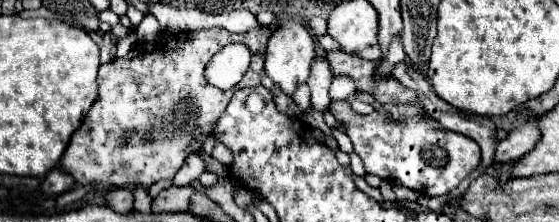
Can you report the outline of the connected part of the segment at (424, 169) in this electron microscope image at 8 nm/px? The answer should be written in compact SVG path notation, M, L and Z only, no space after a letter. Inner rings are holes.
M342 99L332 101L328 111L346 127L346 135L364 161L366 173L400 183L416 193L448 195L480 163L480 147L466 135L432 127L420 101L380 105L380 109L374 109L370 115L360 115L354 113L348 99ZM386 115L392 117L392 123L386 121Z

